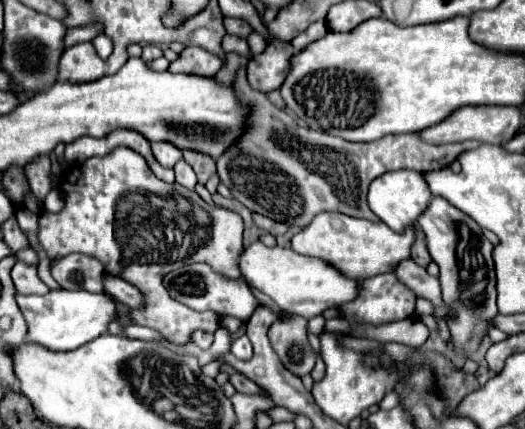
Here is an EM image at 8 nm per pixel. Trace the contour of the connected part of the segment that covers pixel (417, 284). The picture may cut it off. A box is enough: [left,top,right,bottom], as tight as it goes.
[395,260,447,318]

